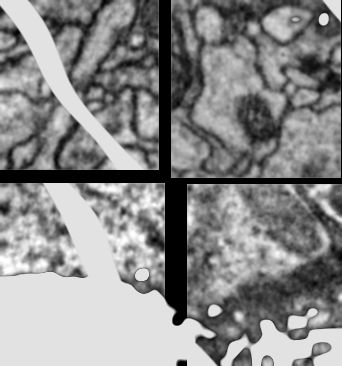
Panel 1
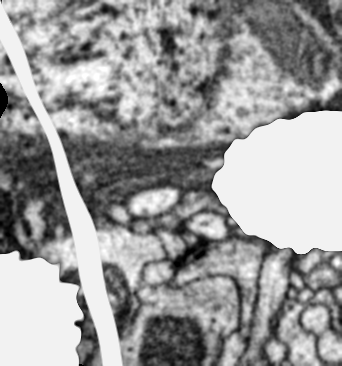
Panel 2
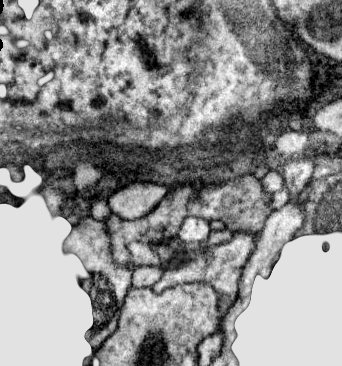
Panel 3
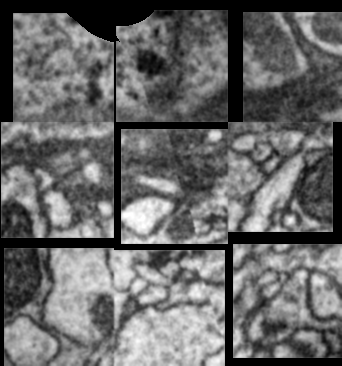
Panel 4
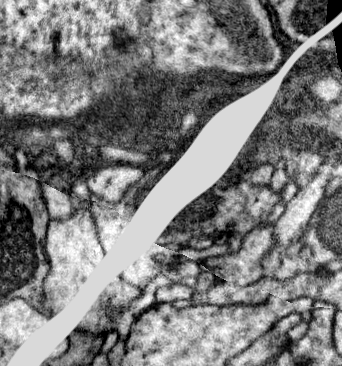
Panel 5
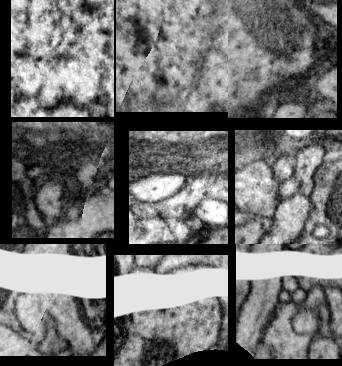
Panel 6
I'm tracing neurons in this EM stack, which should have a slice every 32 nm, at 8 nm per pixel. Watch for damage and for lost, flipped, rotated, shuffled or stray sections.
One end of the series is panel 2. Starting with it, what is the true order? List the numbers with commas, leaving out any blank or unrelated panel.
2, 6, 3, 1, 4, 5

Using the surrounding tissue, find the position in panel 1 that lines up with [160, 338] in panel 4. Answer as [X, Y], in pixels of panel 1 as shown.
[319, 138]

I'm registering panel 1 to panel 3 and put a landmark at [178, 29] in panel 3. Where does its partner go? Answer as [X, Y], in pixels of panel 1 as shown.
[196, 211]

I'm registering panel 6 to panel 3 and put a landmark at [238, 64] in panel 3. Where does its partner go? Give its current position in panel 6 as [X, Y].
[237, 43]

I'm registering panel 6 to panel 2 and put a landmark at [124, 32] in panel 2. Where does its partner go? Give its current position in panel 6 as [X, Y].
[102, 27]

